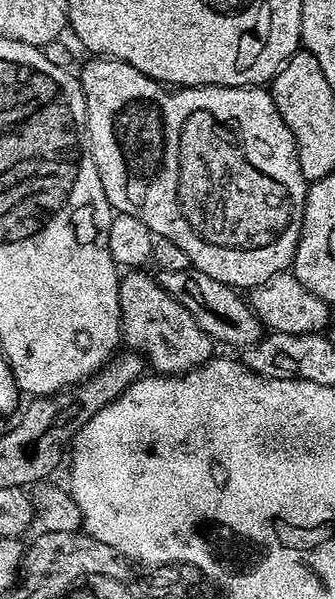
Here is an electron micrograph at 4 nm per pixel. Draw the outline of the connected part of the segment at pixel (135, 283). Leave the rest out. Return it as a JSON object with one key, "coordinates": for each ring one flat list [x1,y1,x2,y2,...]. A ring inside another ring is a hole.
{"coordinates":[[129,271,118,280,117,294,119,295,119,311,121,312,121,340,130,350,134,350,145,358,148,368,157,375,176,375,182,371,196,369,198,365,204,365,215,353,215,342,212,337,206,335,191,319,187,307,183,303,175,303,167,291,163,291,160,280,153,277,149,271]]}

